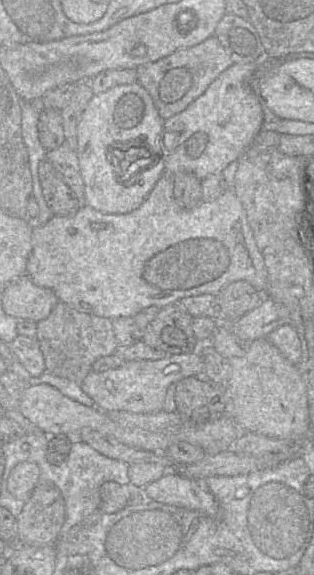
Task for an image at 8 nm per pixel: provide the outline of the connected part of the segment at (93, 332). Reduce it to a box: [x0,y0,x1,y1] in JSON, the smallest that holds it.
[36,302,118,383]

